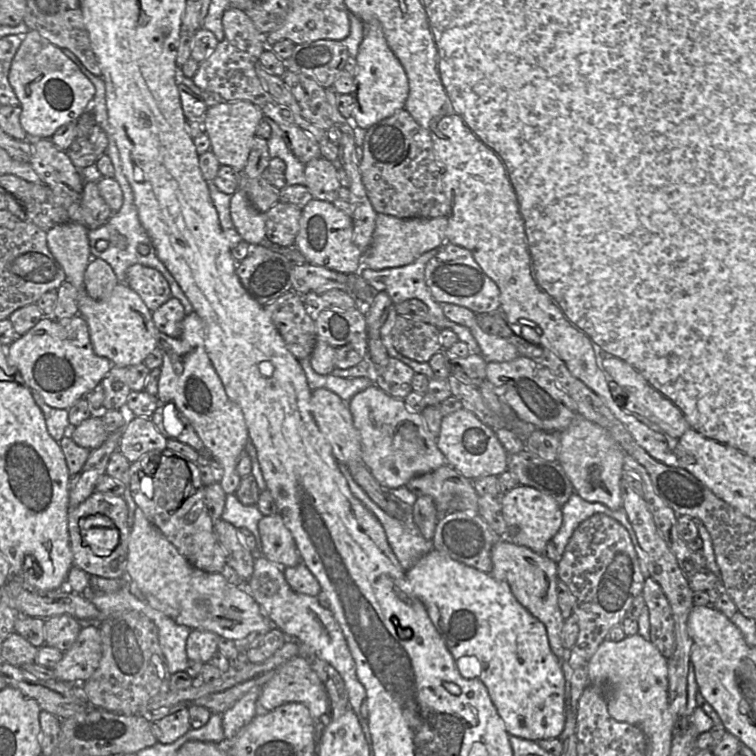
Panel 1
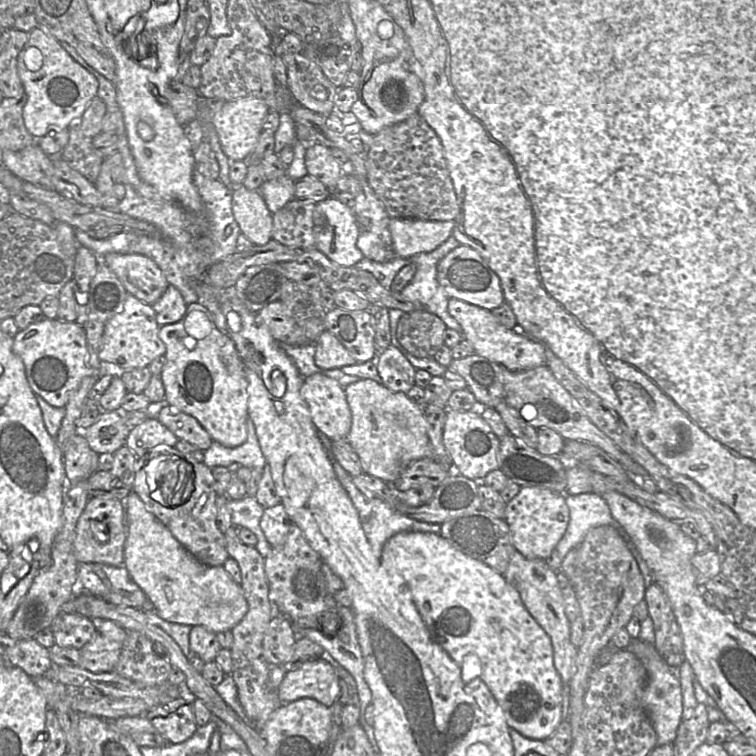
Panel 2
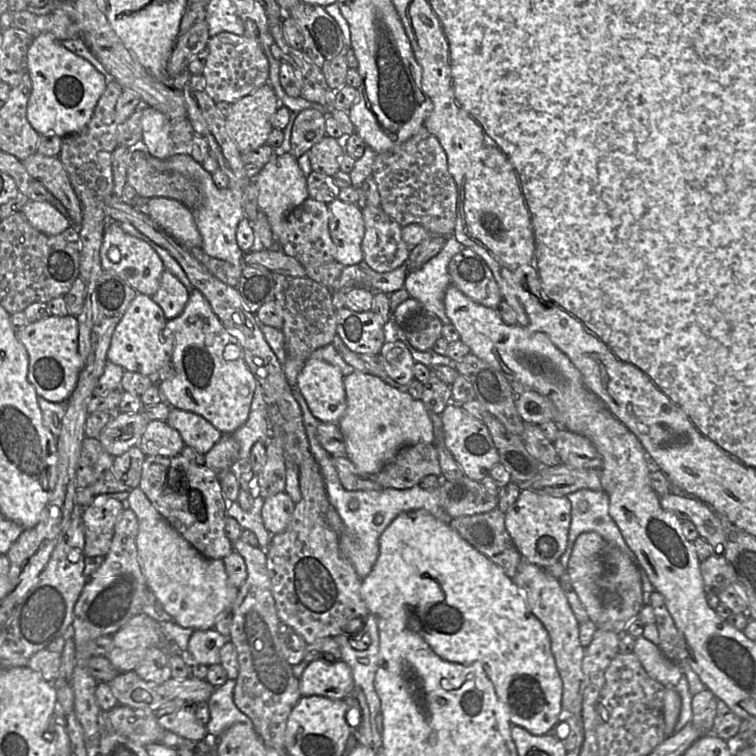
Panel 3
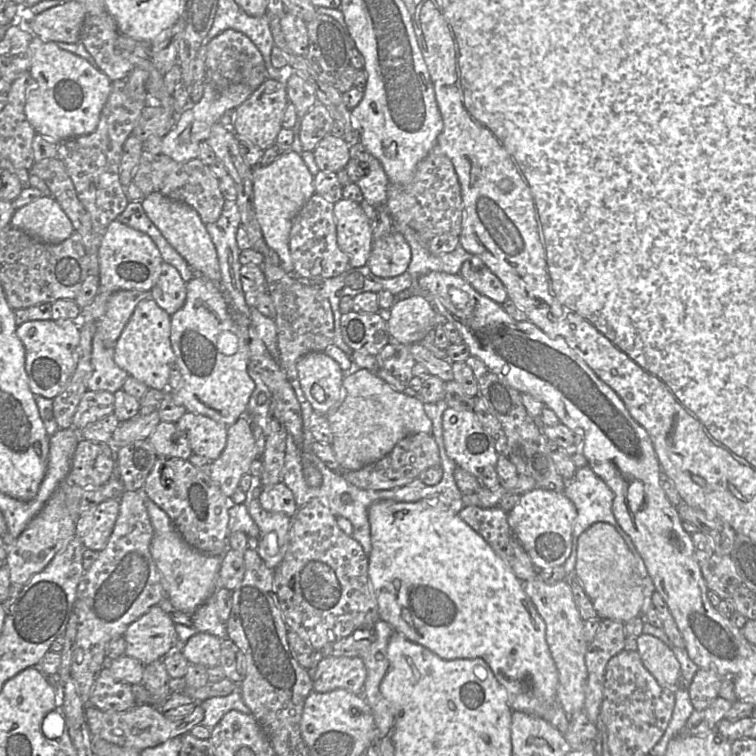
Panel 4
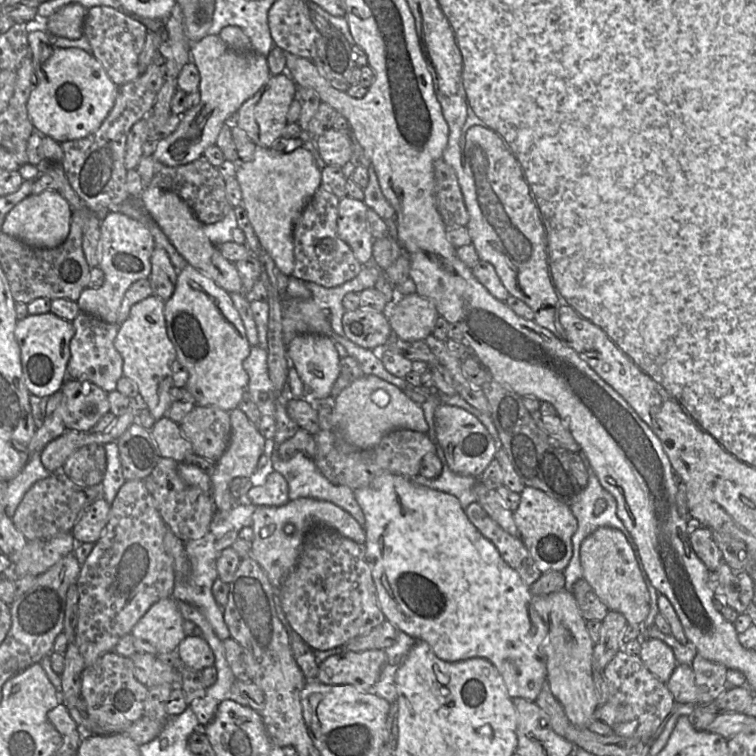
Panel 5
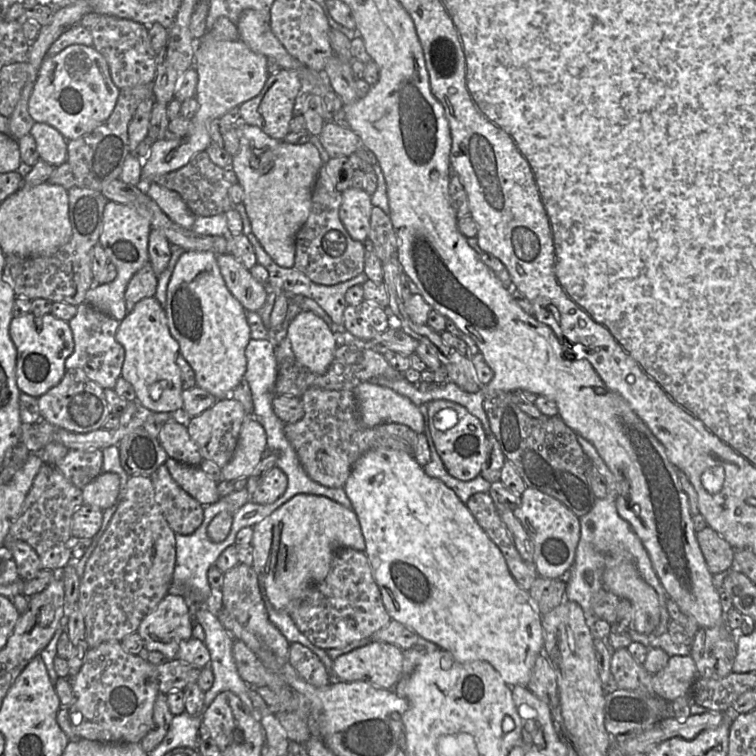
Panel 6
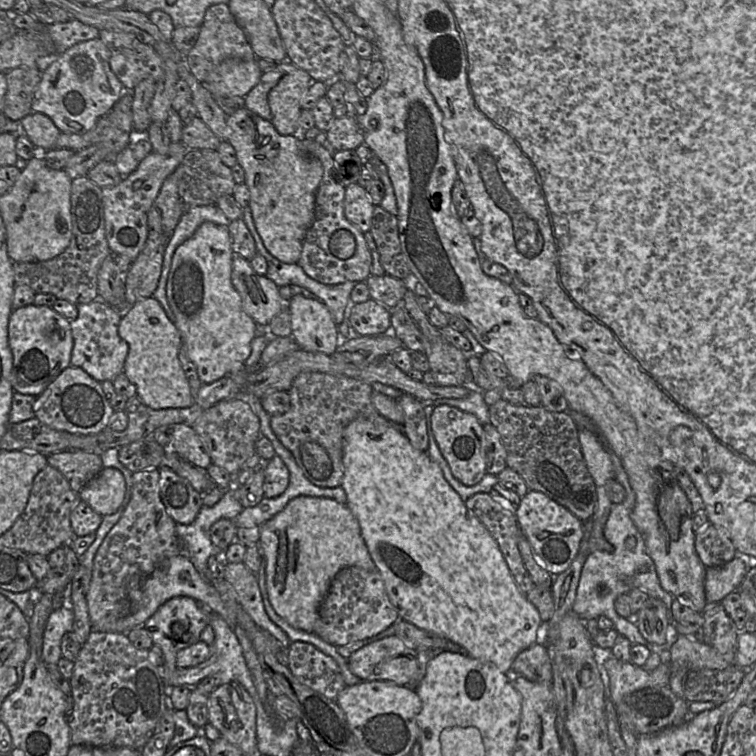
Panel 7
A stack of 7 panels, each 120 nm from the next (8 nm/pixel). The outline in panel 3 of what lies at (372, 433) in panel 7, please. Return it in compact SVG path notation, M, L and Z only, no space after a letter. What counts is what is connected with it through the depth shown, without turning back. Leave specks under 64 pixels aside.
M418 509L402 512L387 526L379 538L379 555L376 563L365 580L362 580L360 592L369 611L376 616L389 616L393 610L398 610L404 605L409 628L419 634L443 660L463 665L480 662L486 675L492 681L497 696L508 708L512 725L522 727L533 735L542 736L549 734L558 723L561 713L565 713L562 706L563 683L552 654L548 631L530 611L523 593L513 582L512 578L504 573L500 566L492 562L487 556L462 538L449 523L437 519L427 510Z

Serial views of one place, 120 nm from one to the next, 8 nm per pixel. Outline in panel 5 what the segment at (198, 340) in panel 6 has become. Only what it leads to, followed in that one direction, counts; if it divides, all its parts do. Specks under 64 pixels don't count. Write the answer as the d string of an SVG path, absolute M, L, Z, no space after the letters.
M187 264L178 272L175 291L165 301L164 314L177 360L189 373L185 387L195 398L196 404L214 405L227 412L238 408L244 392L248 390L249 375L244 369L244 360L252 346L230 293Z

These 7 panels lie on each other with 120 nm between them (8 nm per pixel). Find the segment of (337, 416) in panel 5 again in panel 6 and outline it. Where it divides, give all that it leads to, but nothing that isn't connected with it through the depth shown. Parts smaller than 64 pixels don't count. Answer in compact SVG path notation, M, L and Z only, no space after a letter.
M370 381L360 383L353 392L361 422L366 427L399 423L408 426L417 434L424 432L423 415L409 398Z

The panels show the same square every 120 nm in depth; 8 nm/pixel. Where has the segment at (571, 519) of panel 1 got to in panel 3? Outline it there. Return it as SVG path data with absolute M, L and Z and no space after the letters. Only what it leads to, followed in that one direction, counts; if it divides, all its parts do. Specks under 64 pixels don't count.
M580 489L566 496L571 502L572 510L571 510L571 523L570 523L570 529L568 534L567 547L559 559L560 563L563 565L565 570L567 570L568 562L572 554L574 543L578 538L578 536L584 532L590 532L590 531L596 532L606 541L607 545L615 546L619 548L636 563L641 574L643 603L644 605L649 604L650 594L653 591L655 591L655 588L651 583L646 571L639 565L636 555L631 550L631 548L629 548L629 546L627 545L616 522L610 516L609 514L610 499L608 494L604 490L596 491L596 490L590 490L590 489Z

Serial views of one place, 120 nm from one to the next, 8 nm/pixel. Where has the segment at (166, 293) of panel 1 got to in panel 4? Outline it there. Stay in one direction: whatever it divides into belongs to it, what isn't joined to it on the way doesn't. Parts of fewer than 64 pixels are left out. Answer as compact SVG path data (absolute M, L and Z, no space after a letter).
M118 220L107 227L98 251L100 285L93 300L80 311L78 326L84 322L95 322L104 315L110 296L118 290L151 291L155 285L161 264L160 251L147 234L133 229Z

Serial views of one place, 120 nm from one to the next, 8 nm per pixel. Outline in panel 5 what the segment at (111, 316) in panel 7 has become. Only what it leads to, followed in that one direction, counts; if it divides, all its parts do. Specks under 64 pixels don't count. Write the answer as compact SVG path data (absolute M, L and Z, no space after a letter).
M80 311L71 322L75 328L75 334L70 341L68 377L78 381L90 381L107 393L117 390L117 383L123 376L123 358L114 344L119 325L105 322L83 311Z

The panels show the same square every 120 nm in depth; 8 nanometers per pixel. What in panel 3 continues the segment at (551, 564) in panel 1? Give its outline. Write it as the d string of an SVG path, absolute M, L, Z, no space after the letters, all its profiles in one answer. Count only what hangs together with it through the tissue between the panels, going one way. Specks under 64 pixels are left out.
M523 559L512 580L523 593L530 611L548 631L552 654L563 683L563 710L565 713L574 714L574 704L579 696L583 679L582 662L586 649L581 645L579 639L580 624L570 607L558 579L547 576L543 568Z

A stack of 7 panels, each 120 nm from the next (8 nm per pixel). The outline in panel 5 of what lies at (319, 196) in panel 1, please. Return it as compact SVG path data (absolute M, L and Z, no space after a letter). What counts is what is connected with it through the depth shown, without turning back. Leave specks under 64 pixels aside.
M328 129L316 138L316 145L326 165L343 166L350 161L352 144L347 131Z

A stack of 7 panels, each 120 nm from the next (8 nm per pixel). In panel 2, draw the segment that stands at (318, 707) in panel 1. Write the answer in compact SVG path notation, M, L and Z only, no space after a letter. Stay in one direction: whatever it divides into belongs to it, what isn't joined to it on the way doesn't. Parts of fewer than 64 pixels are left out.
M327 659L309 660L300 667L287 671L277 688L282 704L312 698L329 708L339 692L336 670Z

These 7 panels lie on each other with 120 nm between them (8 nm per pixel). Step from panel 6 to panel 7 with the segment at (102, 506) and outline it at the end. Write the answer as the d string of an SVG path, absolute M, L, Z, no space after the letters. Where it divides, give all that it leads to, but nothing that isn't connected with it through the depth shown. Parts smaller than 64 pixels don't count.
M104 468L80 491L79 499L102 517L114 514L126 493L123 474L116 468Z

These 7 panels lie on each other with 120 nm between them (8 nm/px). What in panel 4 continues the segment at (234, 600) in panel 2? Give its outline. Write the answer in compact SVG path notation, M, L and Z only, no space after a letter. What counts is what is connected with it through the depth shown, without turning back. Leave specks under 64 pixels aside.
M148 497L145 498L145 505L153 527L150 552L161 573L166 596L177 610L192 615L220 587L222 556L205 554L195 549L185 541L167 514Z

